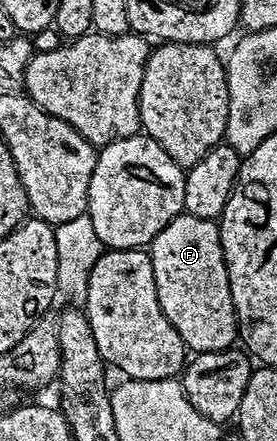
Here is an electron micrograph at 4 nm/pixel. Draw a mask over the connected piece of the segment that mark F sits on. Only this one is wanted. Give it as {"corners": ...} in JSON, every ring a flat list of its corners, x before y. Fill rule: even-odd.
{"corners":[[184,211,151,240,149,252,161,311,188,350,200,354,232,348,237,341,237,322,218,224]]}

